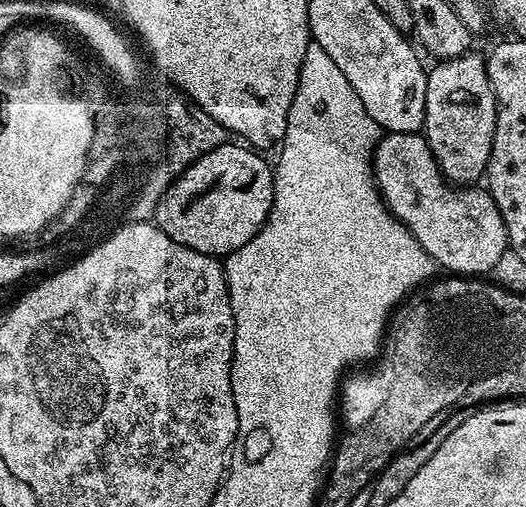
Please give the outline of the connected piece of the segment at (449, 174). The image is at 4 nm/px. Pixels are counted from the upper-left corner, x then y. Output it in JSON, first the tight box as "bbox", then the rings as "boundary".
{"bbox":[422,51,496,187],"boundary":[[[469,51],[449,61],[433,64],[427,70],[426,119],[422,130],[430,151],[444,172],[444,178],[457,187],[468,187],[488,171],[490,147],[496,126],[496,90],[488,78],[485,58]]]}

